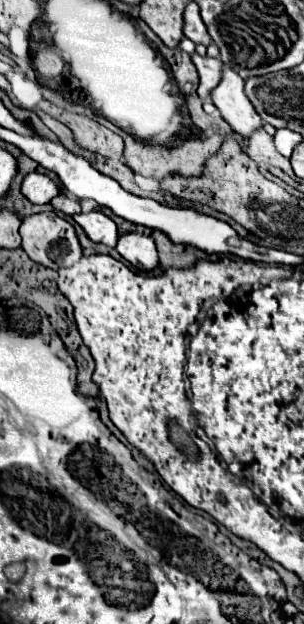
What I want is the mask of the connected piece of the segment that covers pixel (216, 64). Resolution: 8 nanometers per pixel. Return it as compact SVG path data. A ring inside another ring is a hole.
M197 52L191 54L191 60L197 68L199 74L199 96L207 98L211 94L211 90L219 84L219 70L223 68L223 62L219 62L219 58L209 58L209 56L199 56Z

